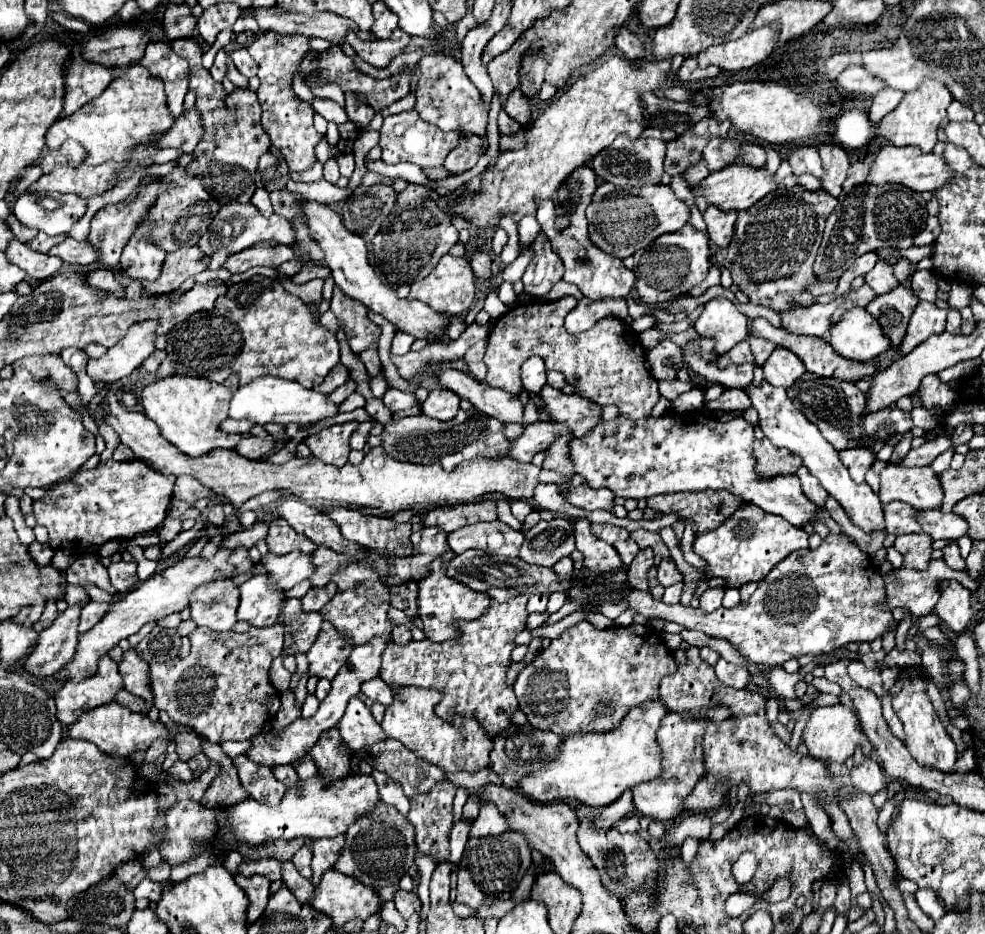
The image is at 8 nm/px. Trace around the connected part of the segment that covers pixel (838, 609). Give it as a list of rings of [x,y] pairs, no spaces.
[[[828,533],[822,539],[818,549],[802,549],[794,551],[778,563],[766,579],[760,581],[758,589],[746,603],[740,603],[732,609],[720,607],[712,613],[702,613],[702,609],[692,609],[684,605],[666,605],[662,601],[654,601],[650,591],[628,591],[626,599],[630,607],[646,617],[662,617],[666,621],[676,621],[686,629],[696,629],[706,635],[730,641],[742,655],[746,655],[752,663],[768,663],[782,665],[788,659],[798,659],[802,655],[824,655],[838,647],[848,645],[850,641],[872,641],[880,637],[890,625],[894,625],[892,613],[879,607],[885,600],[884,579],[878,569],[870,563],[870,557],[848,537]]]

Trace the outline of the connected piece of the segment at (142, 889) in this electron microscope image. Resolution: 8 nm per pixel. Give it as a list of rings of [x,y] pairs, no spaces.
[[[144,879],[144,881],[140,881],[140,883],[136,885],[136,889],[134,889],[134,897],[136,897],[136,899],[146,897],[146,899],[150,899],[150,901],[156,903],[156,901],[160,899],[162,885],[164,885],[164,883],[154,883],[154,881],[150,881],[150,879]]]

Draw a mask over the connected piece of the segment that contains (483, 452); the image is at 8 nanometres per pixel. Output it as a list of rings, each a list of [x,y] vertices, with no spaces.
[[[460,409],[458,415],[448,421],[430,419],[426,415],[404,417],[384,427],[382,439],[384,439],[386,453],[398,461],[410,461],[420,465],[440,463],[444,469],[454,469],[456,465],[462,465],[464,461],[478,459],[478,457],[502,459],[510,455],[508,453],[510,441],[504,435],[504,423],[474,409],[472,411]]]

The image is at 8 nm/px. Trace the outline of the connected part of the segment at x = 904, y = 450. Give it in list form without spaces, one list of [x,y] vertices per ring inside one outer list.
[[[906,431],[906,435],[902,435],[900,443],[894,447],[894,453],[892,453],[892,461],[900,463],[900,461],[902,461],[902,459],[908,455],[908,451],[910,451],[910,443],[912,443],[912,433],[910,433],[910,431]]]

